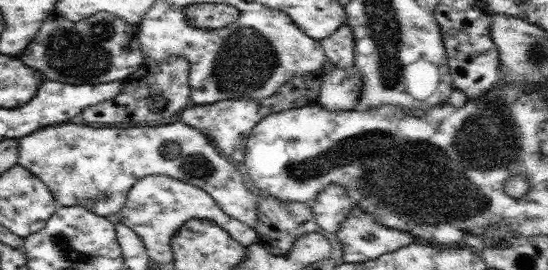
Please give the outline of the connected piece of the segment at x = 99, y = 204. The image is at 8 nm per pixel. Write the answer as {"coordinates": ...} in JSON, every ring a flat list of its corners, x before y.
{"coordinates":[[172,122,172,124,155,125,154,127,94,128,94,126,59,123,56,126,40,128,26,136,19,137,18,140,17,163,34,176,38,176,50,189,59,205,88,207,90,211,106,217,108,214,116,214,124,208,126,197,138,179,153,174,165,174,189,185,202,188,212,196,216,204,227,215,258,231,258,225,256,225,258,202,255,191,244,185,240,172,234,168,234,164,230,164,228,158,217,147,212,145,212,142,207,139,207,135,188,124]]}

